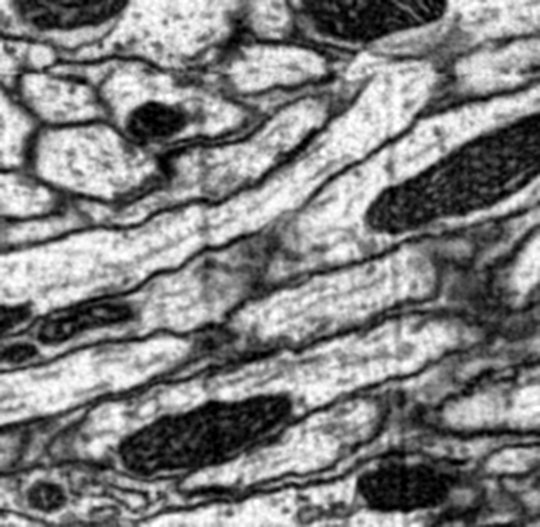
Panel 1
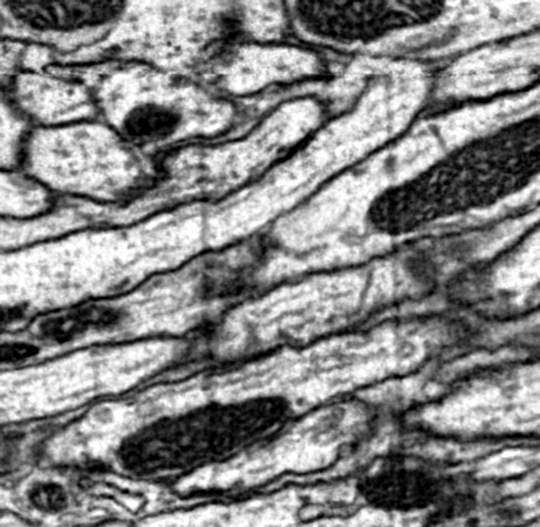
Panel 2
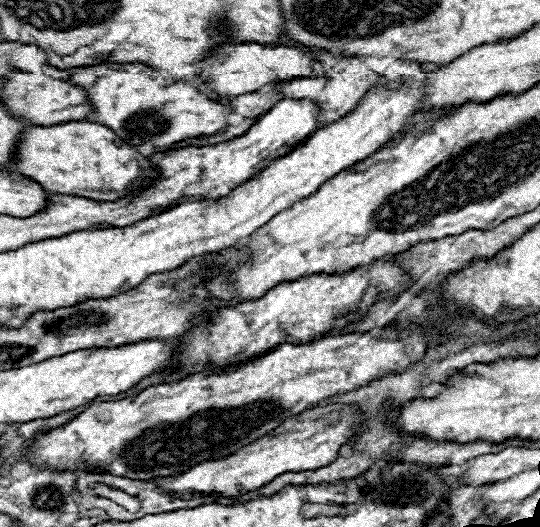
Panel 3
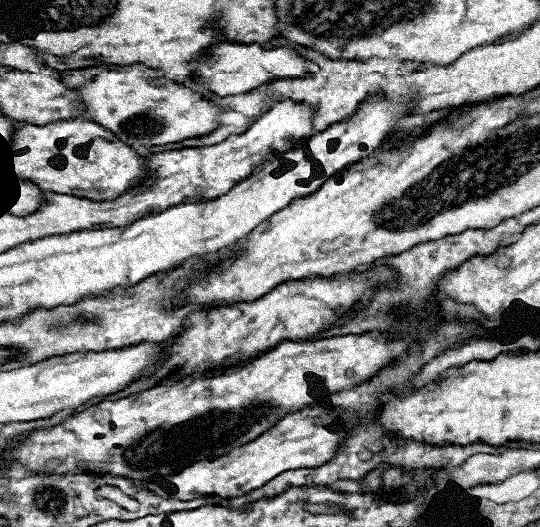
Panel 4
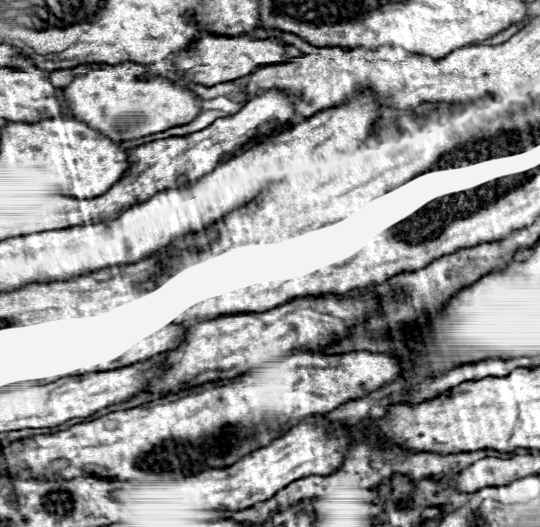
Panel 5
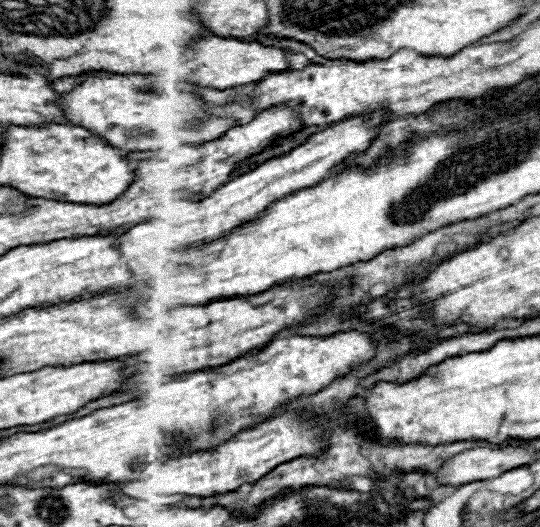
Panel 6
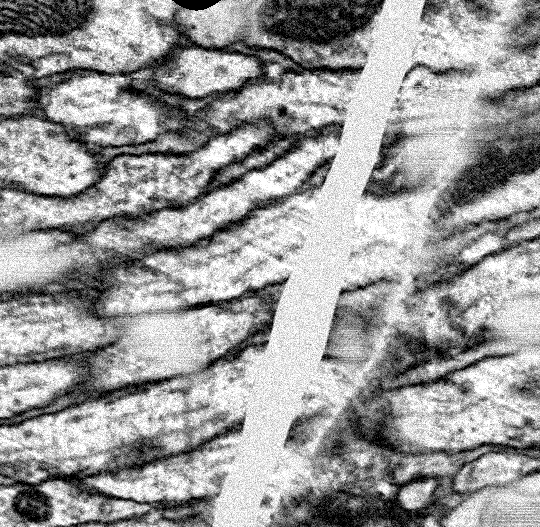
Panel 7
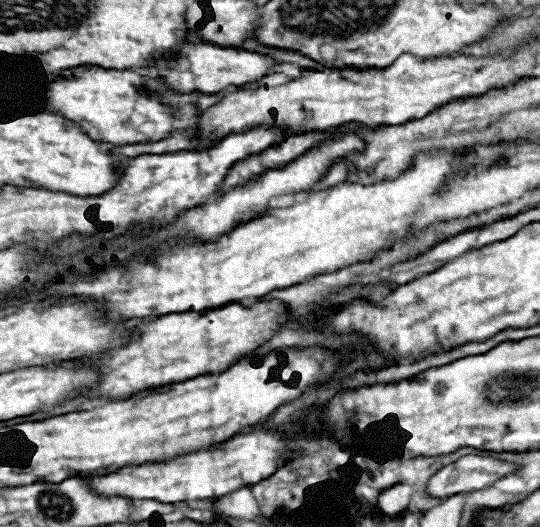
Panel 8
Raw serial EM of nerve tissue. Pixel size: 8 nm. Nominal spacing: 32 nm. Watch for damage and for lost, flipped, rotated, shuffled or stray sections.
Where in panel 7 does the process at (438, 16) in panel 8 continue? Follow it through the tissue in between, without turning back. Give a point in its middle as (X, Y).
(325, 22)

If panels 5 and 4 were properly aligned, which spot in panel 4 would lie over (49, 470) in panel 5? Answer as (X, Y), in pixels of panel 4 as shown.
(41, 469)

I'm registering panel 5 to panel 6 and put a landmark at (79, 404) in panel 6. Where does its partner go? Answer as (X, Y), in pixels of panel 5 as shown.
(91, 409)

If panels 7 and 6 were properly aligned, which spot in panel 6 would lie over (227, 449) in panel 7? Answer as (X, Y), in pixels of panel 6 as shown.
(250, 441)

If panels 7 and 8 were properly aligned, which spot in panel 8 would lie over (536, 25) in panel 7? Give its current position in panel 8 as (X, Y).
(518, 28)

